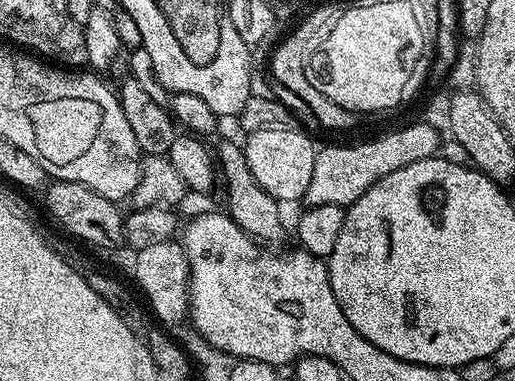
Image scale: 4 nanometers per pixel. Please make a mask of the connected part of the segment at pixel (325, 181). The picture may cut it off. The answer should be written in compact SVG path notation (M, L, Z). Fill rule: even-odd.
M418 120L402 130L393 130L382 138L361 142L358 146L321 146L315 156L315 168L311 184L307 184L303 202L306 207L319 204L335 204L350 207L367 188L371 188L383 176L415 164L415 160L432 158L441 149L442 135L429 122Z

